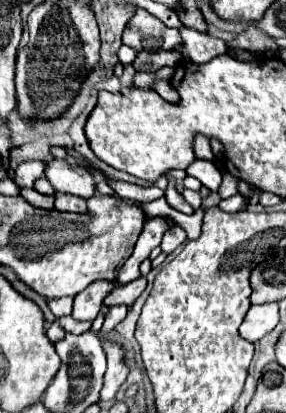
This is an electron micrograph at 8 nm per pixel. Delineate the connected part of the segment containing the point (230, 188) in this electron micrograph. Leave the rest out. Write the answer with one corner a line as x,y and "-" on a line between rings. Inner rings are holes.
224,172
222,183
217,192
222,199
227,199
238,193
237,184
238,180
235,177
229,172

